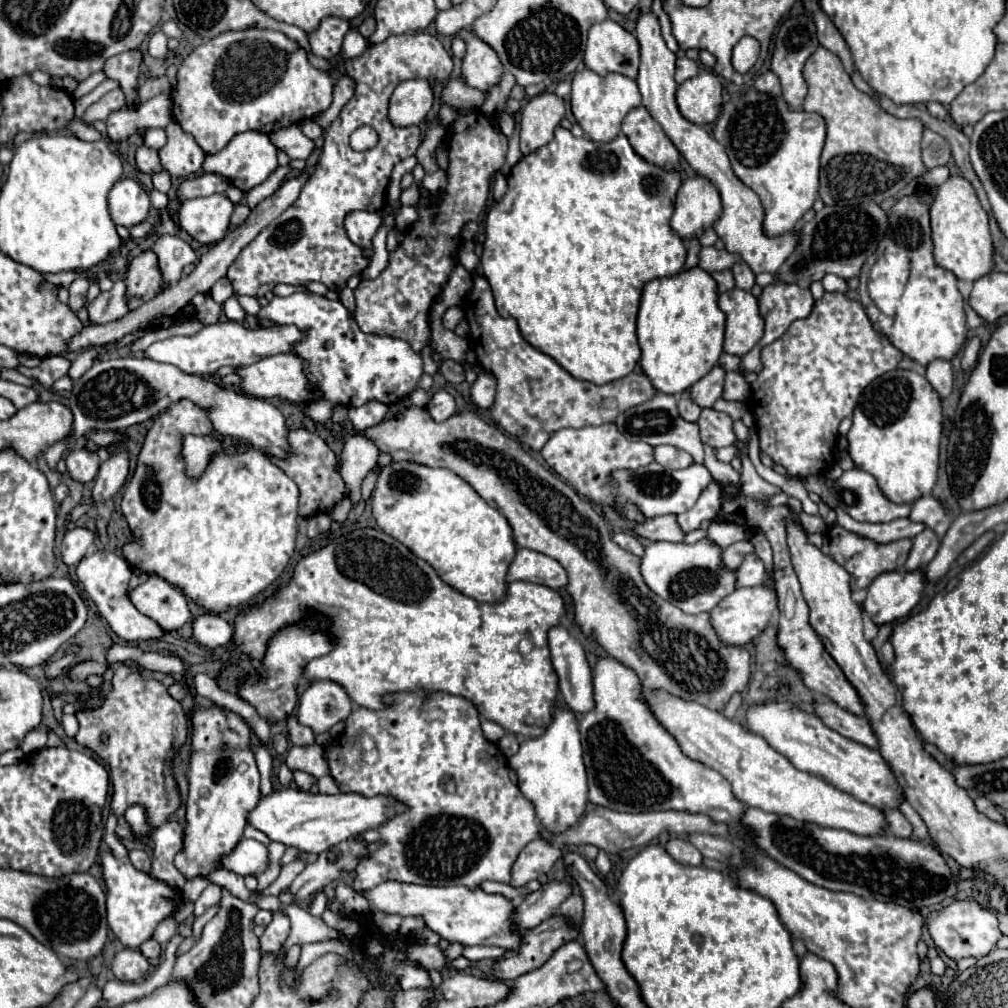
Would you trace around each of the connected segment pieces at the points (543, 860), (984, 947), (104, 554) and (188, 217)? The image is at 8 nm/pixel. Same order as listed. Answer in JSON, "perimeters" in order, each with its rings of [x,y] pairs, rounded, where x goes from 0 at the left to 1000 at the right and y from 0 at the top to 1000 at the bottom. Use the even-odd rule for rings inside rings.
{"perimeters":[[[[543,832],[527,834],[509,856],[505,878],[519,880],[525,874],[535,872],[537,868],[545,866],[545,862],[555,850],[557,850],[557,842],[553,838],[547,838]]],[[[959,892],[945,894],[932,904],[924,904],[918,910],[918,918],[920,918],[920,924],[922,924],[928,939],[932,939],[945,953],[951,953],[955,949],[971,951],[971,949],[979,947],[981,943],[985,943],[993,930],[989,904],[985,904],[981,900],[973,900],[973,896],[959,894]]],[[[96,547],[92,551],[86,551],[80,555],[80,559],[74,564],[76,574],[82,578],[84,588],[92,594],[92,598],[96,600],[98,608],[106,614],[106,618],[110,620],[112,628],[128,638],[140,638],[140,636],[156,636],[162,632],[162,624],[148,614],[146,610],[138,608],[132,598],[126,592],[126,580],[130,574],[130,563],[122,553],[116,553],[110,547]]],[[[221,191],[188,197],[180,201],[178,221],[191,237],[209,243],[225,233],[231,207],[231,199]]]]}

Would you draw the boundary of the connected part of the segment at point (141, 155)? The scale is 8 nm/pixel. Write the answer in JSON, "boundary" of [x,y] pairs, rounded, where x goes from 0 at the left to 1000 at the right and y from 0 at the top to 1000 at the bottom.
{"boundary":[[[144,144],[136,146],[136,150],[134,150],[134,162],[136,162],[136,168],[140,172],[146,172],[146,174],[154,174],[154,172],[162,170],[160,160],[158,160],[158,152],[154,148],[144,146]]]}

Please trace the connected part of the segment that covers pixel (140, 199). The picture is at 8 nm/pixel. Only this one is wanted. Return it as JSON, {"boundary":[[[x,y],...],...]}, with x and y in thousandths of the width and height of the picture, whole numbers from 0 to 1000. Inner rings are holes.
{"boundary":[[[120,178],[108,191],[108,209],[114,223],[132,225],[146,217],[150,207],[148,193],[134,178]]]}

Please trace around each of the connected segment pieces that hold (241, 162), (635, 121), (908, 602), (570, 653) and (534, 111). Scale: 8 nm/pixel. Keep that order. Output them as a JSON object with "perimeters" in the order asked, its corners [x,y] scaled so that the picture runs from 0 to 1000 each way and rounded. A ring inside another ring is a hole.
{"perimeters":[[[[245,130],[245,132],[237,132],[223,148],[219,148],[213,154],[205,154],[201,168],[207,172],[217,172],[221,176],[225,176],[229,180],[229,184],[237,186],[239,189],[247,189],[251,186],[255,186],[257,182],[261,182],[273,168],[275,168],[275,148],[271,146],[271,142],[267,140],[267,136],[263,132],[257,130]]],[[[630,106],[622,112],[622,116],[618,118],[618,132],[624,136],[624,142],[628,144],[632,154],[642,158],[644,162],[654,164],[662,170],[676,168],[674,150],[658,132],[654,122],[648,120],[640,106]]],[[[916,566],[876,568],[862,580],[854,602],[868,620],[886,618],[902,610],[902,606],[912,598],[918,580]]],[[[551,620],[545,624],[545,644],[563,701],[570,707],[586,705],[590,701],[588,678],[578,640],[559,620]]],[[[543,90],[529,96],[517,116],[517,152],[525,154],[549,138],[549,130],[561,114],[561,102]]]]}

